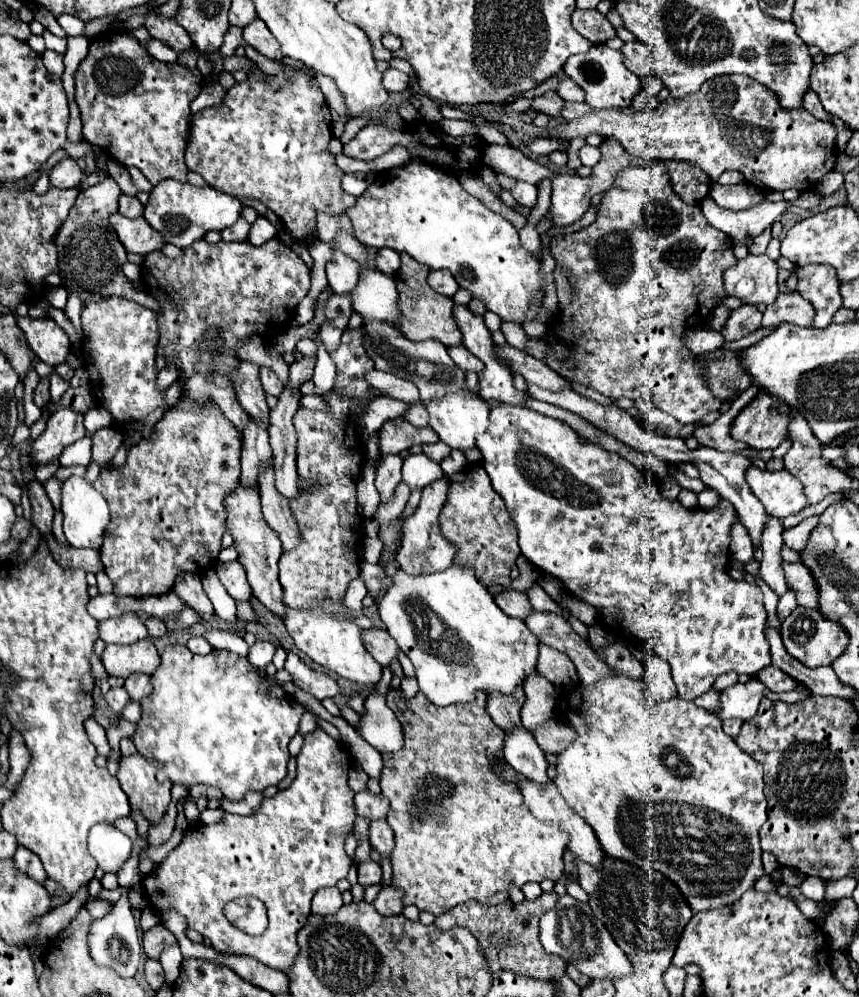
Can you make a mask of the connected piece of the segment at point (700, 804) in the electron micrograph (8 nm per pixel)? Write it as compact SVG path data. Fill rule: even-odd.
M610 676L610 678L604 678L596 684L592 684L592 686L574 688L568 698L572 704L572 712L568 714L568 722L578 732L578 738L572 742L570 748L566 748L562 754L558 754L558 764L556 764L558 776L554 778L554 784L556 784L558 792L564 796L566 804L570 804L574 808L574 812L578 816L582 816L592 826L602 850L612 858L626 860L630 864L638 864L644 870L662 872L666 878L670 878L678 886L678 890L686 898L686 904L690 904L692 912L714 910L714 908L722 908L726 904L734 904L736 900L740 900L740 896L746 890L750 890L758 878L764 876L760 836L758 836L758 830L762 828L762 824L768 818L766 816L766 798L762 792L762 788L764 788L762 764L752 760L752 756L748 756L746 752L742 752L736 746L734 738L724 734L722 722L718 720L718 716L698 708L694 702L686 702L676 696L668 702L658 704L658 708L648 710L646 702L644 702L644 680L632 680L626 676ZM678 762L684 762L690 766L692 774L688 778L678 776Z

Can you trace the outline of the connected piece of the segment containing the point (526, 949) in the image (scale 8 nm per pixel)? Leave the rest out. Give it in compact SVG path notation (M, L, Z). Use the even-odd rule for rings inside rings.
M556 892L550 894L542 894L536 900L524 900L522 904L512 904L510 900L498 906L484 906L478 904L474 900L466 902L466 904L458 904L452 908L452 914L446 912L442 916L436 916L434 924L440 928L454 928L456 924L460 928L468 928L480 946L480 952L484 954L488 968L492 974L502 972L502 970L510 970L518 976L526 976L526 978L538 978L538 980L556 980L566 972L566 962L556 956L550 954L542 948L540 940L538 940L538 922L542 918L542 914L546 914L550 908L554 908L558 900Z

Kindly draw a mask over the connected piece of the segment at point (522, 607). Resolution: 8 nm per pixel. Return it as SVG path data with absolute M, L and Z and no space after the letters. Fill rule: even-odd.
M504 590L496 596L496 604L502 608L506 616L526 620L526 616L532 612L532 604L524 592L516 590Z

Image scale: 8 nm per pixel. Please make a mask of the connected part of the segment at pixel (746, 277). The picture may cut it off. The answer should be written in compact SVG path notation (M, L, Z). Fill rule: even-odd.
M766 254L760 256L748 256L744 260L738 260L736 266L728 268L724 272L724 288L728 290L730 296L738 296L742 302L749 305L772 304L778 296L778 264L770 260Z

